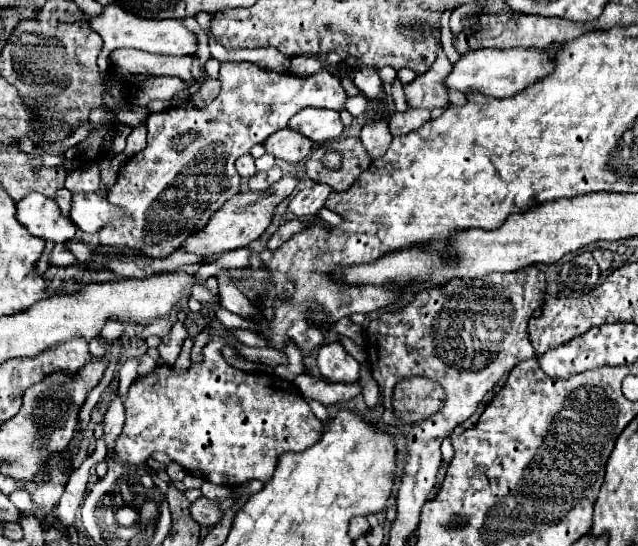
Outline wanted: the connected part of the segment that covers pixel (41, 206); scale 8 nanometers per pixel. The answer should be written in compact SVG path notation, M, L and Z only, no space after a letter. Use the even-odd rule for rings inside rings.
M31 193L17 203L17 221L31 233L45 241L65 243L75 239L75 223L61 215L55 199L41 193Z

